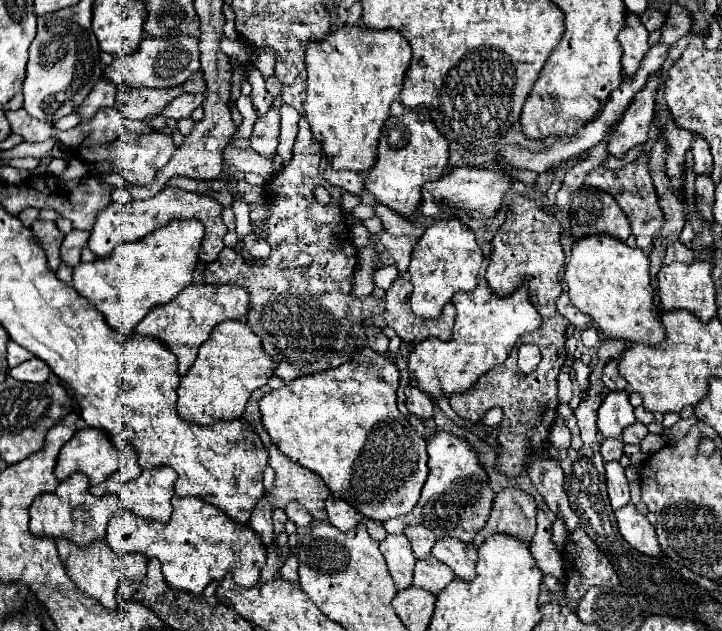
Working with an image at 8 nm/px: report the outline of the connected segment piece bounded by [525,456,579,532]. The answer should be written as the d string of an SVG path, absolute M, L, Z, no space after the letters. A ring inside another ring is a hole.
M531 456L527 466L527 474L539 494L545 498L547 506L565 520L567 530L573 532L575 526L579 526L579 518L575 512L571 512L567 492L563 488L563 470L557 464L557 460L551 458L541 458L541 456Z

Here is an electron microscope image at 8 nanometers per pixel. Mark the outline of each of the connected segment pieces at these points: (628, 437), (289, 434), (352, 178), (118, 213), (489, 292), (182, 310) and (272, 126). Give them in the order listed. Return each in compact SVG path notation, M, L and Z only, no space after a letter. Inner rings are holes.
M635 422L635 424L631 424L627 430L623 430L621 440L623 440L625 444L639 444L647 434L649 434L647 426L641 424L641 422Z
M361 348L355 358L339 368L323 370L311 376L295 378L279 390L267 392L259 400L263 424L271 442L279 446L291 460L317 472L335 498L347 500L363 516L383 522L409 514L427 480L425 440L417 436L407 416L397 408L399 370L395 362L371 348Z
M321 156L319 172L333 186L339 186L347 192L363 192L363 184L365 184L365 174L363 172L351 172L351 170L337 172L337 170L331 168L331 162L325 156Z
M173 186L163 188L153 198L139 200L139 202L129 202L125 206L117 204L117 202L111 202L103 212L99 212L99 216L95 220L95 226L93 226L91 238L89 238L89 248L99 258L105 258L115 250L115 246L119 246L123 242L137 242L143 236L147 236L149 232L165 226L171 218L197 218L207 226L207 240L203 240L199 260L201 262L213 262L219 256L219 252L225 248L223 236L227 234L227 226L221 222L221 208L223 206L209 194L187 192L187 190L181 190L181 188L177 190Z
M527 278L521 280L519 288L509 296L499 296L485 280L479 280L473 292L457 292L453 304L457 308L457 320L451 340L423 340L409 356L411 384L435 400L441 394L451 396L453 392L469 390L481 374L505 362L511 348L525 332L533 332L541 324L541 316L529 300Z
M191 284L171 300L171 304L161 304L159 308L151 308L143 322L135 326L137 334L153 336L167 344L171 352L179 360L179 374L185 374L197 358L199 346L209 338L211 330L223 320L247 320L249 310L249 292L243 286L235 284Z
M271 108L267 114L257 118L249 142L251 148L261 156L273 158L277 148L277 136L279 136L279 110Z

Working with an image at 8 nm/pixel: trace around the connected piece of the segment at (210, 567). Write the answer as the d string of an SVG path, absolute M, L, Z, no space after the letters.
M173 496L173 516L167 524L143 520L141 516L127 512L127 508L121 508L109 520L107 532L109 544L119 556L141 552L147 558L157 558L165 582L171 584L171 588L193 594L201 594L211 580L219 580L229 572L239 586L251 588L259 584L259 572L267 562L267 546L249 524L231 520L221 508L199 498Z

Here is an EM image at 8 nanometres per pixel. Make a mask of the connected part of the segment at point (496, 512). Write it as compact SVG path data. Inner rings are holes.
M503 488L501 492L497 492L493 506L491 506L491 516L483 528L483 532L479 532L479 536L475 536L475 546L479 546L489 534L501 532L501 534L511 534L521 538L523 542L531 542L533 534L535 534L535 514L537 514L537 504L535 498L521 490L521 488Z

